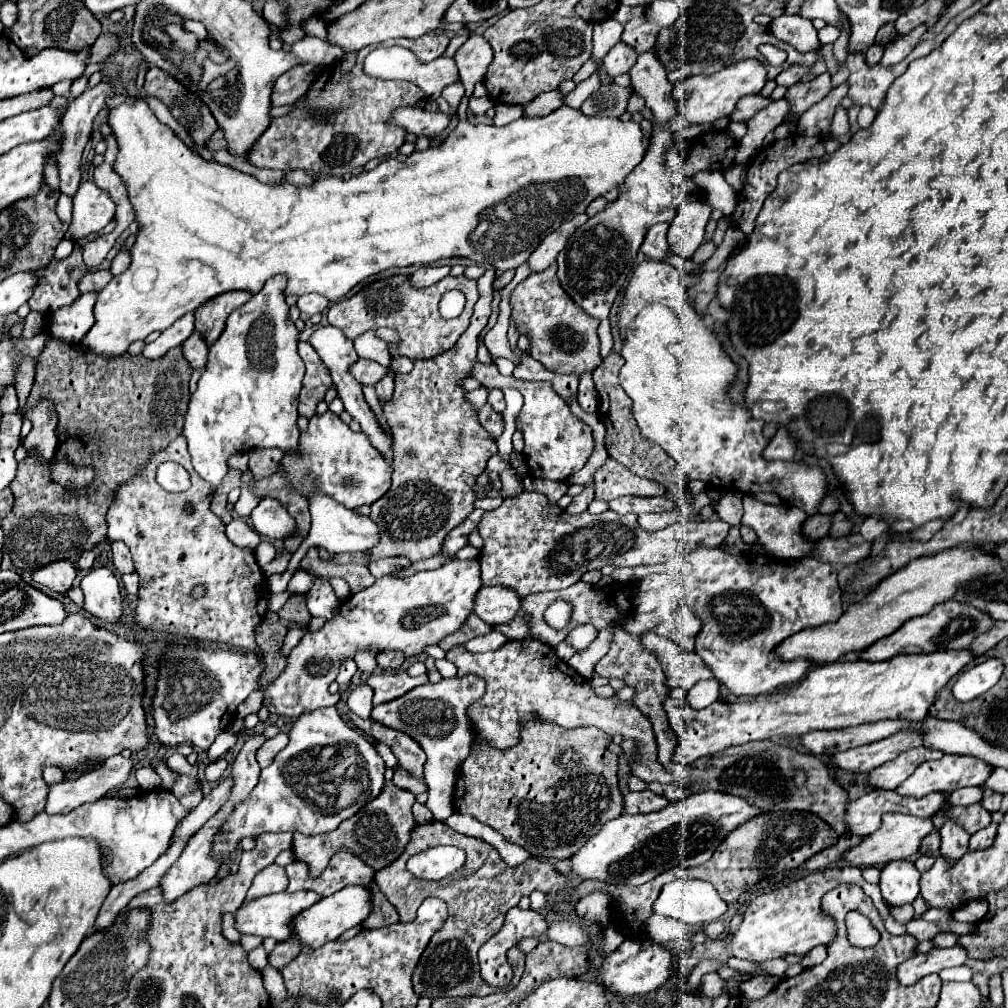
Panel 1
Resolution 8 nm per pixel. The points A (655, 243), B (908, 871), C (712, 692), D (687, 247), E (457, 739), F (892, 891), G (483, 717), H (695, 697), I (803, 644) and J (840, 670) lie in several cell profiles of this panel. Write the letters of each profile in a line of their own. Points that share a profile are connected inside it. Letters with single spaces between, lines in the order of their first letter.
A
B F
C H
D
E
G
I
J

